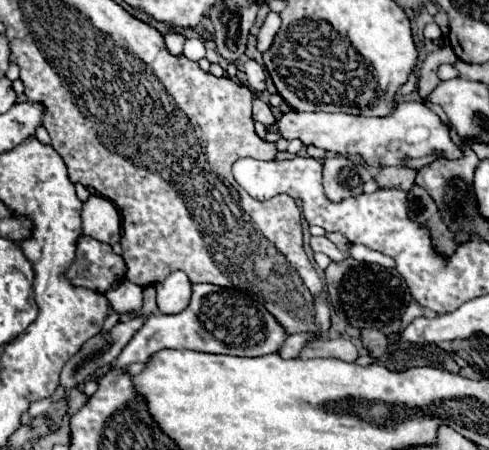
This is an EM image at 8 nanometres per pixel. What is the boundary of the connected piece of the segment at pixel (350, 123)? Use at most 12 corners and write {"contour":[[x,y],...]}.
{"contour":[[424,103],[386,117],[286,113],[268,131],[370,167],[460,159]]}

